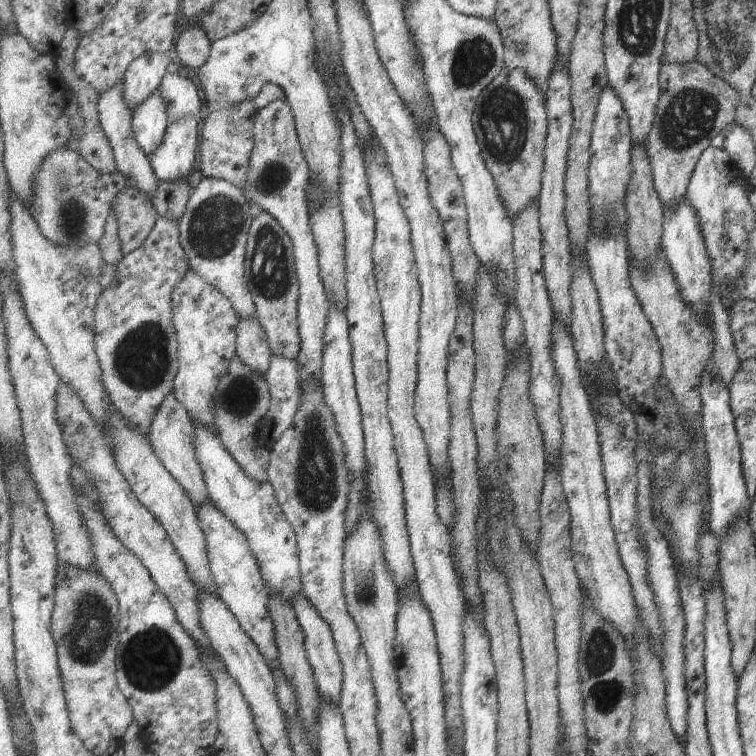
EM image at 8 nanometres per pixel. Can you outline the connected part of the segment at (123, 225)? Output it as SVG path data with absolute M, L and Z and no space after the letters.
M126 187L116 200L113 200L112 210L119 220L125 255L143 246L160 217L152 199L145 194L138 194L132 187Z

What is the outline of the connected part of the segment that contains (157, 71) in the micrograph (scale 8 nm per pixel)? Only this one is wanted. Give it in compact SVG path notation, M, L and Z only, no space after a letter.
M147 52L130 64L124 78L125 100L129 108L137 110L157 92L168 74L167 64L171 62L169 57L167 52Z

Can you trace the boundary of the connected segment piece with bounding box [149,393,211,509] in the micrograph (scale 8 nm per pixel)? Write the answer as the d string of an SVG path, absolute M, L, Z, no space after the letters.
M173 393L165 398L163 406L157 412L149 437L157 456L160 457L165 468L172 473L173 478L181 484L181 488L188 492L193 506L198 509L201 508L201 504L209 502L211 496L209 496L208 486L205 482L204 469L201 468L201 462L197 460L196 426L192 417L189 416L188 409L181 404L180 400L177 400Z

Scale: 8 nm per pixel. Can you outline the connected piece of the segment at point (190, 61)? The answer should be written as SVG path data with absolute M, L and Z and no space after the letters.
M190 23L176 41L175 49L181 62L197 72L208 63L212 54L212 43L201 28Z

